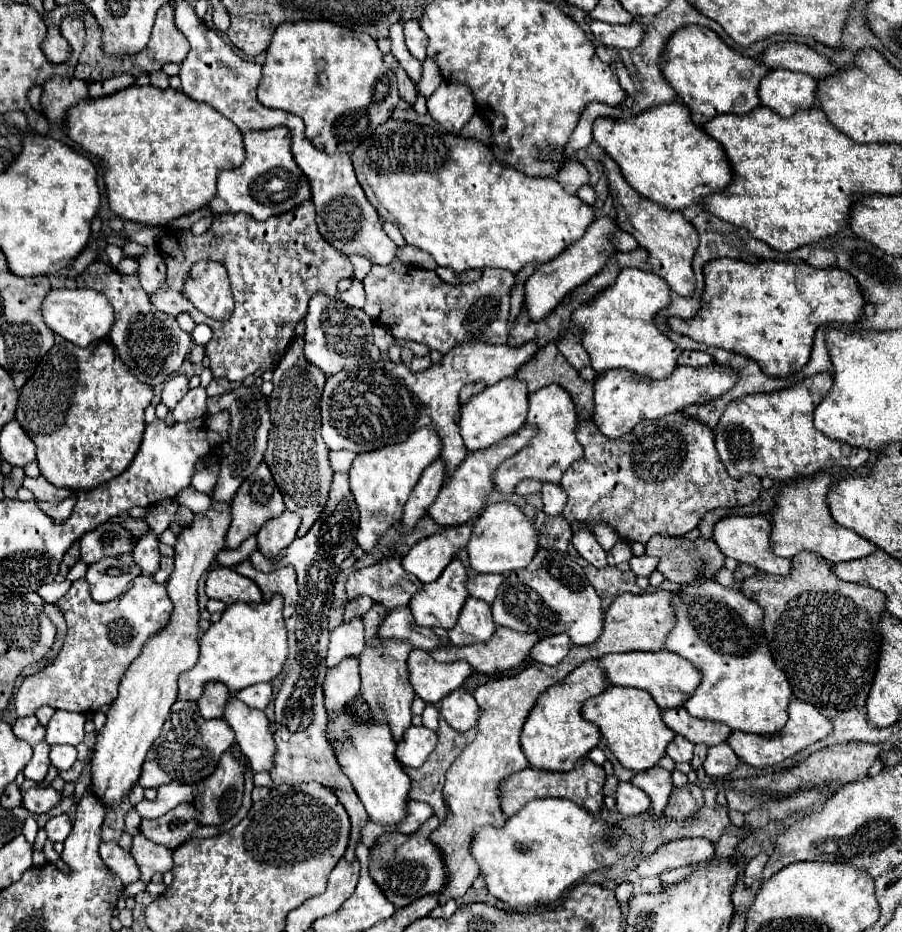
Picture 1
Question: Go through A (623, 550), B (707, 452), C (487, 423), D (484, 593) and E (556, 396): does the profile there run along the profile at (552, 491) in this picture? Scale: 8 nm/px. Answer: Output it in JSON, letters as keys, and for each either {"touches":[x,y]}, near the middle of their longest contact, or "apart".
{"A":"apart","B":{"touches":[567,496]},"C":"apart","D":"apart","E":{"touches":[551,481]}}

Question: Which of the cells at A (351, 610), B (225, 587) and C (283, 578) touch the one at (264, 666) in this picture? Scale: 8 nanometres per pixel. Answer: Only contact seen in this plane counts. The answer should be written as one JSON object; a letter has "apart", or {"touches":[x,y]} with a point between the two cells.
{"A":"apart","B":{"touches":[246,601]},"C":{"touches":[282,603]}}

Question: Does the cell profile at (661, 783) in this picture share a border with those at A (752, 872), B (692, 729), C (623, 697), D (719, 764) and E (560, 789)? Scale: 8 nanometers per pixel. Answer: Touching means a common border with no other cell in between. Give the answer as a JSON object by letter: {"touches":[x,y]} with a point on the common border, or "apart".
{"A":"apart","B":"apart","C":{"touches":[646,769]},"D":"apart","E":"apart"}

